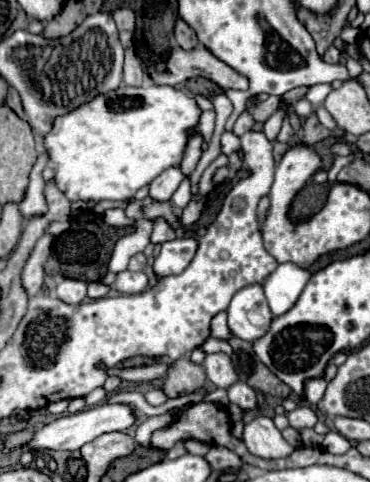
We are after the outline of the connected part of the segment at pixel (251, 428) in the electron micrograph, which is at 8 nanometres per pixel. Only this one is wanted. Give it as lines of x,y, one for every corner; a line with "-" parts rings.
259,415
251,423
247,423
241,439
245,447
249,449
249,453
263,459
277,459
277,457
287,457
293,453
293,447
283,439
273,419
265,415

